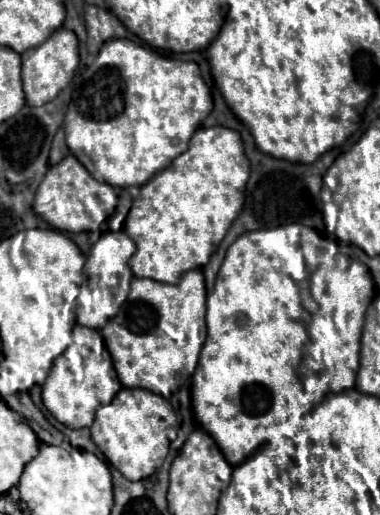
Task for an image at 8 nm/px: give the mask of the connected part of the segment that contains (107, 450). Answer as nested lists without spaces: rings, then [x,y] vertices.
[[[121,388],[111,404],[97,410],[91,438],[105,458],[127,478],[149,478],[165,460],[171,442],[177,437],[178,419],[170,402],[143,388]]]

